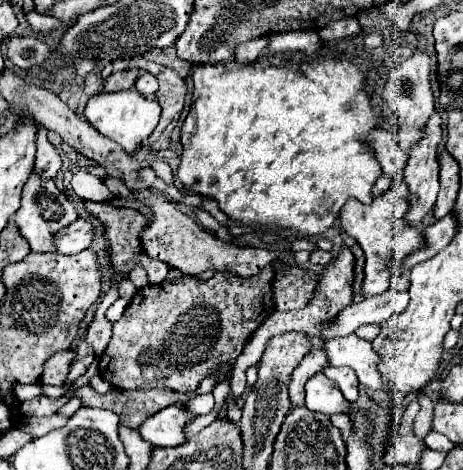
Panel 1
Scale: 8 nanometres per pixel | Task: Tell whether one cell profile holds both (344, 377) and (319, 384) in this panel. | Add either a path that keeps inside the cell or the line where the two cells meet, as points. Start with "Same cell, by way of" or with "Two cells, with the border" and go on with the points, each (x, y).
Two cells, with the border (323, 371), (341, 389), (341, 394), (343, 394), (345, 400), (348, 400), (352, 403)

